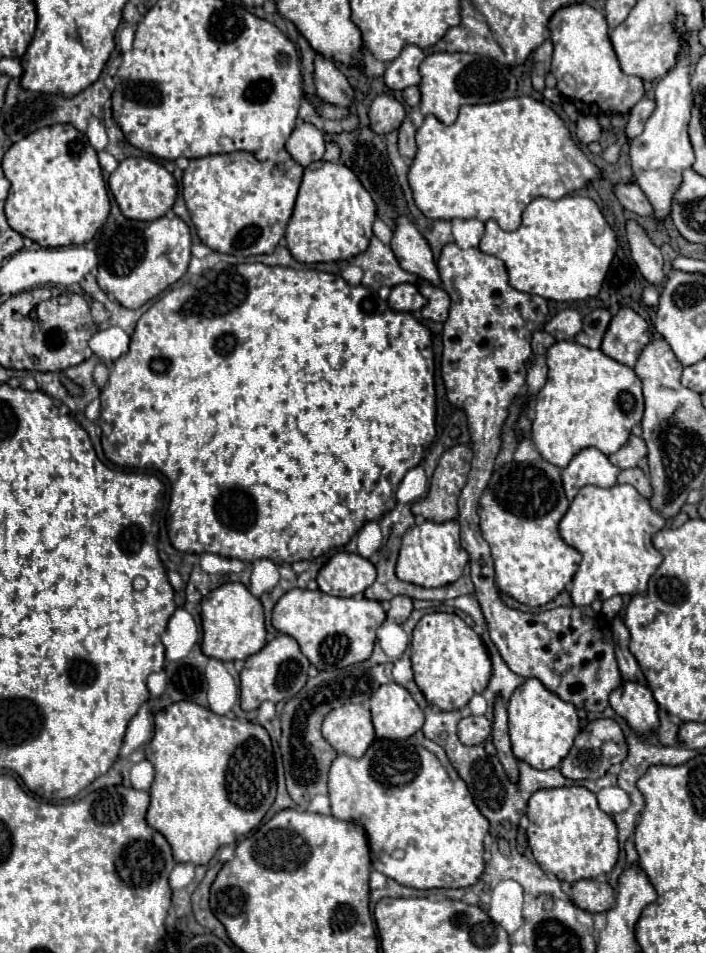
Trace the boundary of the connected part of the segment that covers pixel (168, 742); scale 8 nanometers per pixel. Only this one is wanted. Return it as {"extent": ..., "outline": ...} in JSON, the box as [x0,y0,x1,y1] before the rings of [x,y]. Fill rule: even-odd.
{"extent":[146,700,276,864],"outline":[[[182,700],[156,712],[154,738],[146,746],[146,758],[156,770],[146,820],[170,842],[176,862],[208,864],[220,846],[232,844],[238,836],[256,828],[276,798],[276,770],[268,732],[256,722],[216,716],[194,702]]]}

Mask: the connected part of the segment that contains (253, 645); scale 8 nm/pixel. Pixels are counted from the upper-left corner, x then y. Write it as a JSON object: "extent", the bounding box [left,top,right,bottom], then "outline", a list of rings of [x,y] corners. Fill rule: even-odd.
{"extent":[202,582,266,660],"outline":[[[228,582],[202,600],[202,652],[218,660],[246,660],[266,644],[262,602],[242,582]]]}

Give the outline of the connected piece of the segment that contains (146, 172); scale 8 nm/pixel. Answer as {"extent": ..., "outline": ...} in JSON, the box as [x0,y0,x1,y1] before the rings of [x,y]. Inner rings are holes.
{"extent":[110,158,176,220],"outline":[[[126,158],[110,174],[110,192],[114,194],[122,214],[132,220],[156,220],[164,216],[176,200],[176,180],[174,176],[150,158]]]}

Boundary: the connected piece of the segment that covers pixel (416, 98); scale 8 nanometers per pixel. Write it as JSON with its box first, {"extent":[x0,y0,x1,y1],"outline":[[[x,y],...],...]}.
{"extent":[402,86,420,108],"outline":[[[418,86],[406,88],[406,90],[402,92],[402,98],[404,98],[404,102],[406,102],[408,106],[418,108],[418,106],[420,106],[420,88],[418,88]]]}

